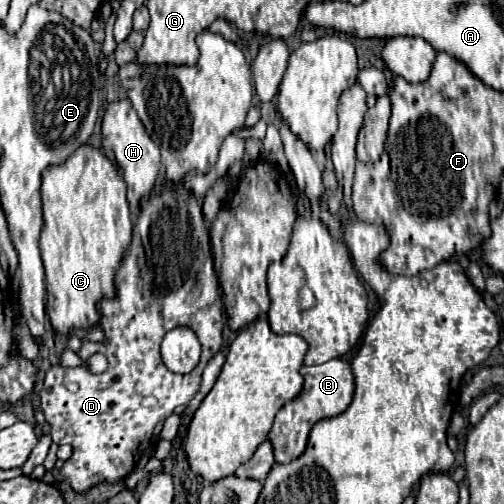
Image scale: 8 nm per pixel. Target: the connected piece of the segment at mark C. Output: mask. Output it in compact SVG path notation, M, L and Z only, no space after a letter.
M86 143L84 147L78 147L64 163L52 165L52 167L48 167L42 173L42 205L44 205L44 229L42 229L42 235L40 235L40 251L42 251L42 261L44 261L44 267L46 267L46 295L48 295L48 317L50 317L50 323L56 329L56 333L70 333L72 329L92 327L100 319L100 315L96 311L98 299L114 297L114 273L116 273L116 269L120 265L120 259L122 259L122 255L128 249L132 239L132 221L130 211L128 211L128 201L126 201L124 179L116 171L114 163L98 147L92 147L92 145Z

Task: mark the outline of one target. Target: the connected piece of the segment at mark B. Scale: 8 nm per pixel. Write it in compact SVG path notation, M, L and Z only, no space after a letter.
M332 359L322 365L304 365L300 369L300 375L304 377L302 391L296 395L296 399L288 401L278 411L274 425L268 433L268 441L272 443L272 449L274 449L274 465L290 463L292 459L298 459L308 445L308 435L314 423L346 411L354 395L354 375L352 375L350 365L342 359Z

